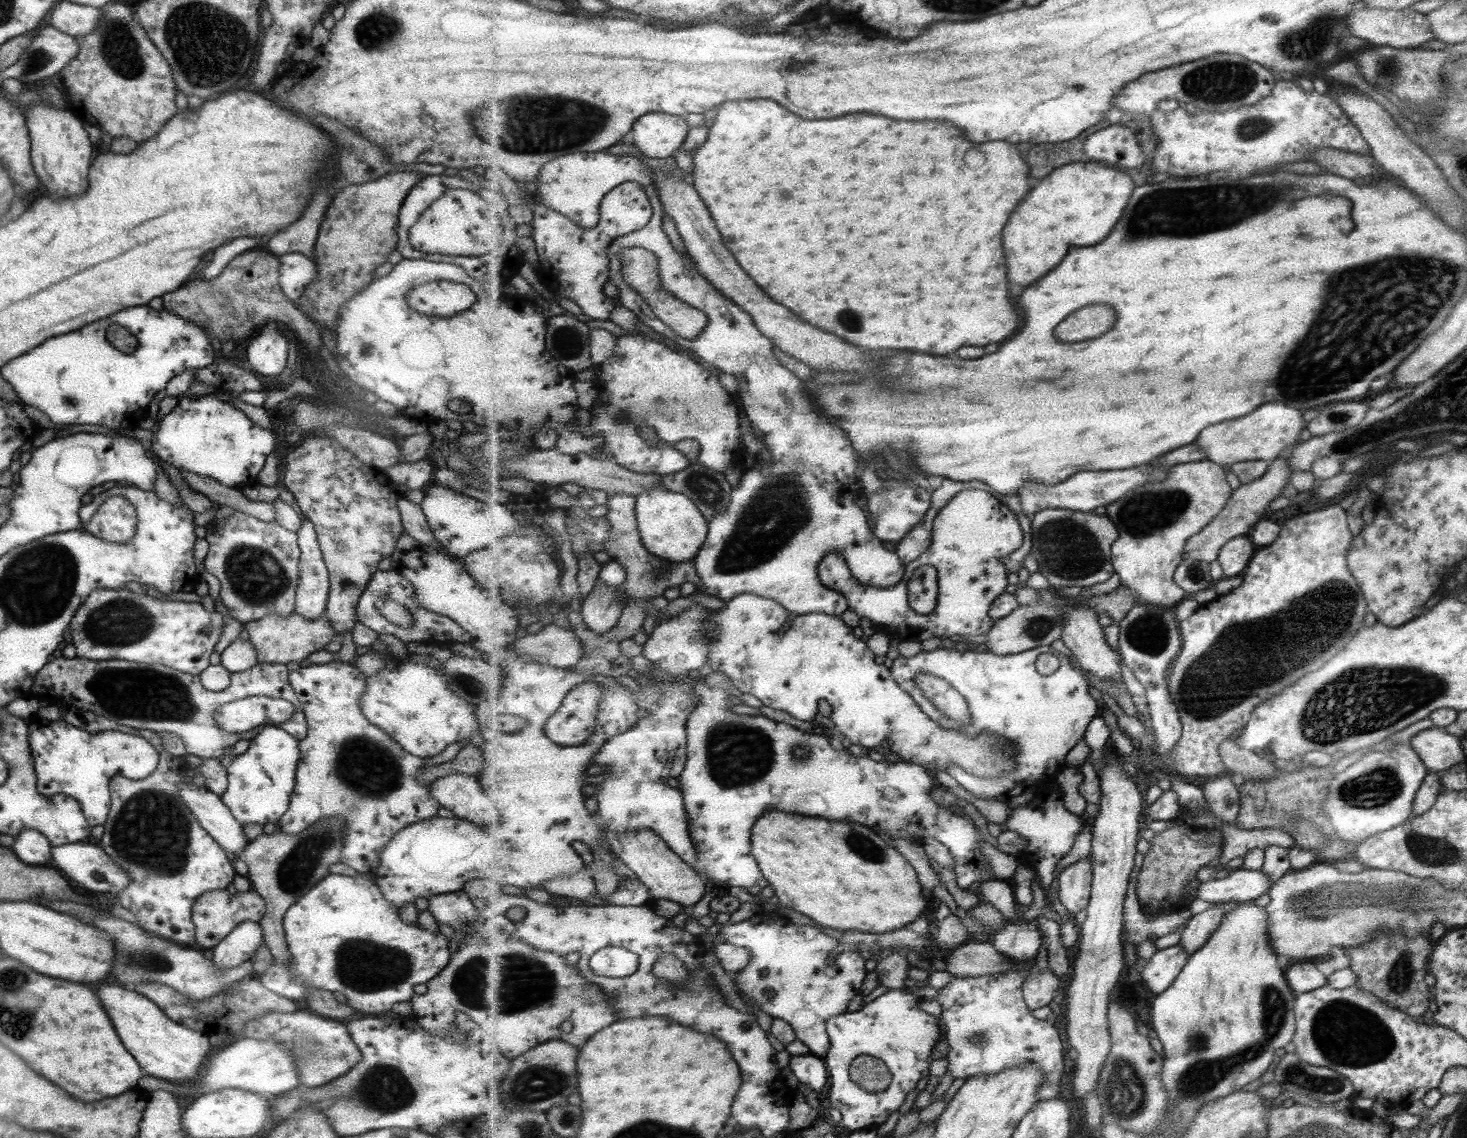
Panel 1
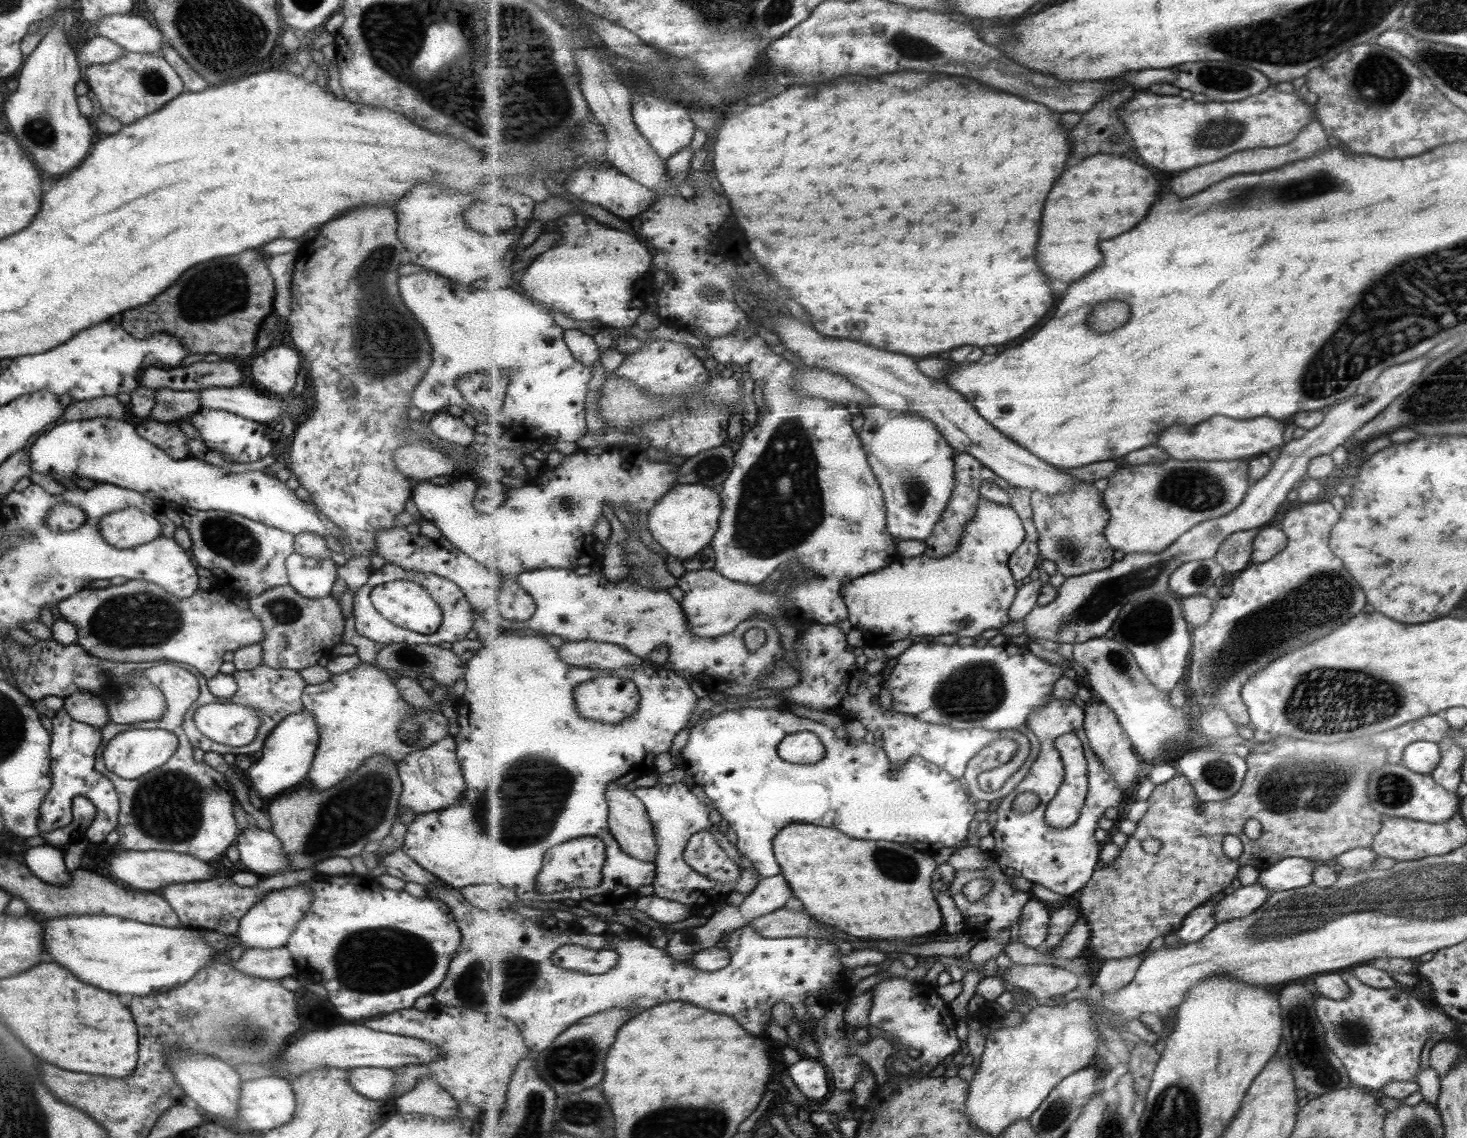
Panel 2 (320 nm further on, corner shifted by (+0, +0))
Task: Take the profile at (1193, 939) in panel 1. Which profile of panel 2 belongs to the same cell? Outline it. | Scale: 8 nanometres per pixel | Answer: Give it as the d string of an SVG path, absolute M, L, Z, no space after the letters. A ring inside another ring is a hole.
M1257 881L1253 884L1242 884L1228 896L1224 896L1215 907L1215 918L1219 923L1234 918L1243 918L1253 914L1268 901L1272 893L1263 884Z

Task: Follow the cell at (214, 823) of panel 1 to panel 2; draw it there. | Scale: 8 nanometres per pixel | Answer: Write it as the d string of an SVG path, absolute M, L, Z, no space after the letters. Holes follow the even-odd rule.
M252 824L236 835L238 860L247 871L260 877L291 870L284 857L280 840L269 830L261 830Z

